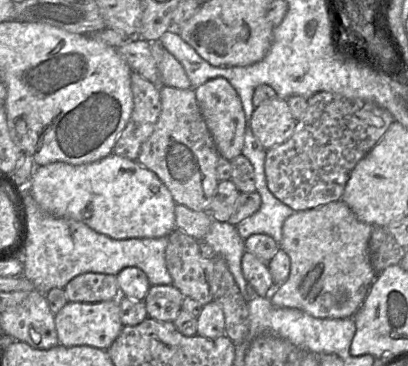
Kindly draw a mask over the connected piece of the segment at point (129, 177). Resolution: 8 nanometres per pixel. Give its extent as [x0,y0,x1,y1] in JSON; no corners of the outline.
[30,152,176,240]

